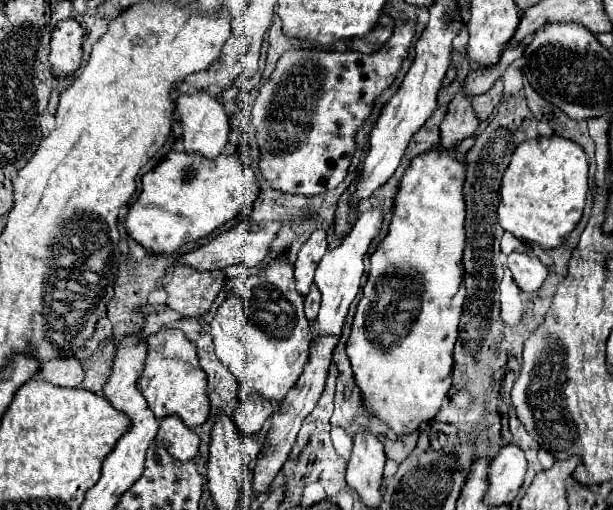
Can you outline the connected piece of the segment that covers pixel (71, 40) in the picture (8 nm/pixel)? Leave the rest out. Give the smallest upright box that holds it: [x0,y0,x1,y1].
[48,19,84,79]

